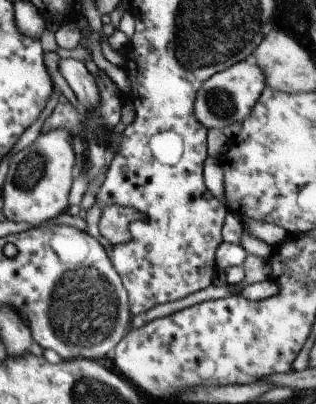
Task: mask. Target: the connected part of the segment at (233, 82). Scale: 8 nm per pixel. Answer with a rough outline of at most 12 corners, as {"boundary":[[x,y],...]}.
{"boundary":[[250,59],[213,74],[192,107],[206,130],[248,116],[265,86]]}

